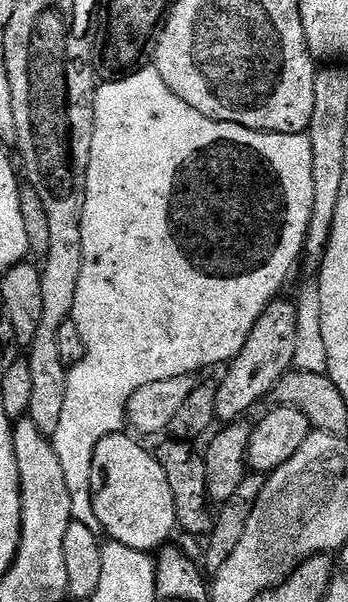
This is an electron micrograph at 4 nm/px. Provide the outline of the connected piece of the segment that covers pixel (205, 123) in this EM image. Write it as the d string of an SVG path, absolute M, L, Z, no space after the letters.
M148 65L131 75L103 81L95 88L95 128L93 145L87 166L87 192L81 219L81 277L77 281L77 297L73 301L70 322L82 325L85 353L79 363L70 364L65 389L65 409L61 409L61 421L53 436L57 461L65 473L65 485L69 485L71 498L71 518L85 525L85 529L96 533L103 531L101 521L97 521L91 500L91 466L95 446L106 435L117 435L124 430L129 419L131 395L141 385L153 381L165 381L169 377L194 376L202 367L214 363L226 364L235 358L245 345L253 325L261 317L263 310L274 303L283 282L291 275L299 253L303 253L309 227L309 217L313 209L313 149L311 136L268 135L265 131L245 129L232 123L218 123L216 119L197 113L181 97L177 97L165 85L165 81L154 66Z

